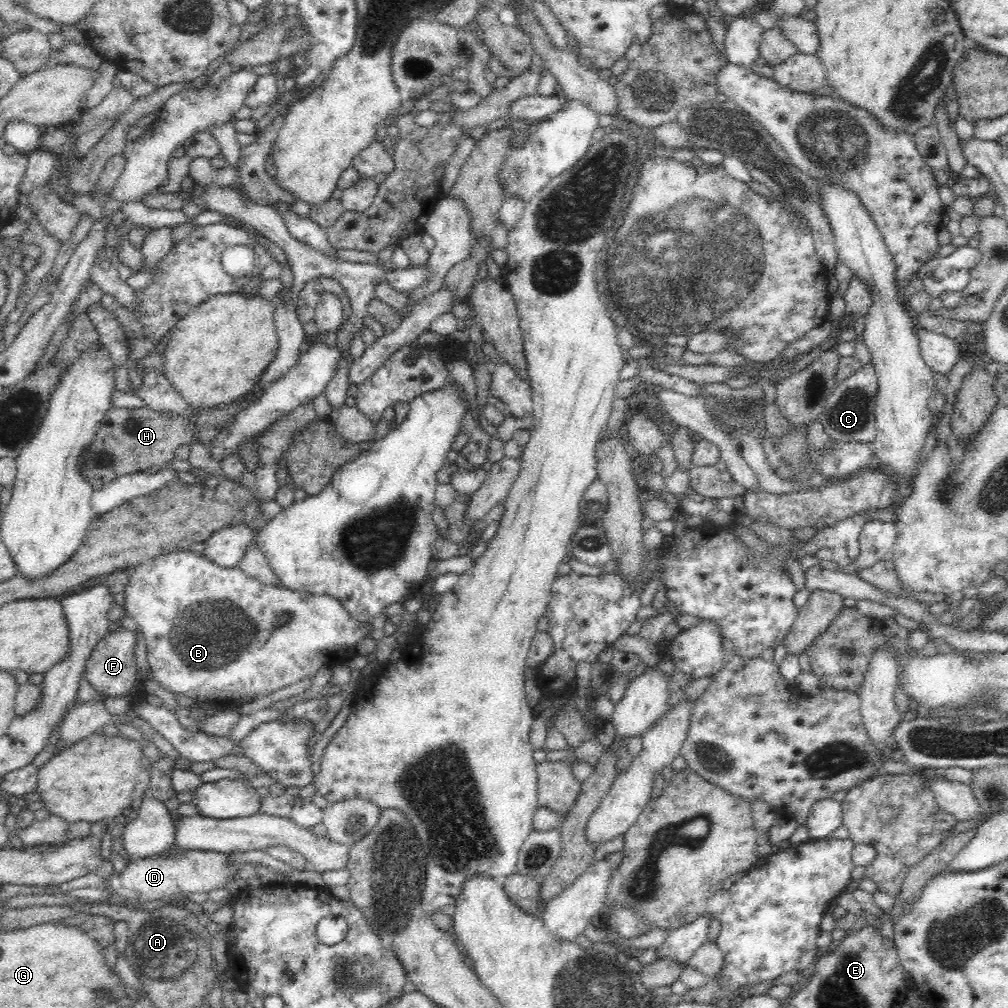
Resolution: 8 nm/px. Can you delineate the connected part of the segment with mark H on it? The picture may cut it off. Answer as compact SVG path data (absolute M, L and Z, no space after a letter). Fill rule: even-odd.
M254 390L240 396L234 402L218 404L212 408L192 407L192 418L183 414L158 412L148 407L112 407L104 417L94 440L79 460L84 478L94 489L102 488L119 476L145 471L147 468L161 469L168 466L180 446L200 443L208 446L215 436L233 419L233 416L253 403L261 395Z

